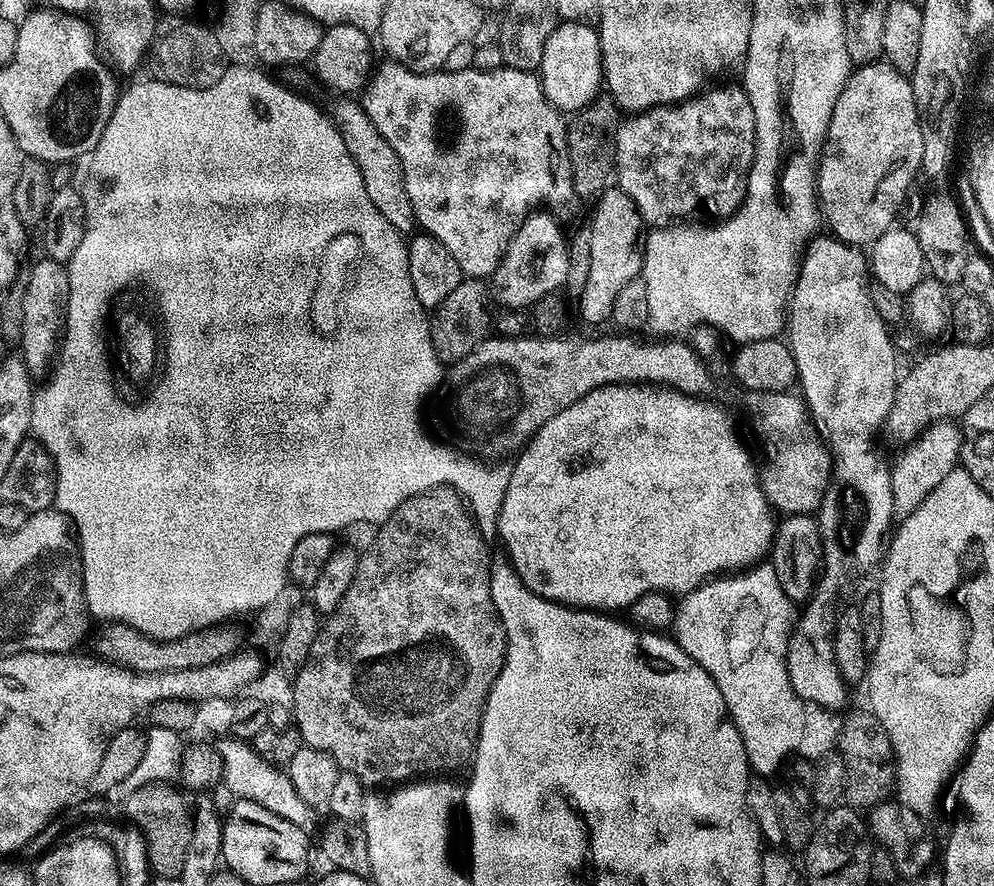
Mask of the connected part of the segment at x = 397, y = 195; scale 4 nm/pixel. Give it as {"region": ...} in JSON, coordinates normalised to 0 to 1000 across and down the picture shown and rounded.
{"region":[[[342,111],[335,122],[332,122],[332,130],[338,137],[339,144],[344,151],[344,160],[348,160],[348,169],[356,178],[356,187],[360,187],[360,196],[364,196],[364,205],[368,210],[368,219],[372,228],[380,233],[380,242],[392,251],[404,264],[415,261],[419,253],[419,243],[414,240],[412,233],[412,219],[408,219],[408,201],[404,192],[404,183],[400,174],[396,174],[396,165],[380,151],[380,142],[372,138],[365,116],[358,111]]]}

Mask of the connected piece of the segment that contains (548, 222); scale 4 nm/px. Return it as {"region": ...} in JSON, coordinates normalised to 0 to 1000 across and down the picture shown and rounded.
{"region":[[[543,237],[527,245],[526,253],[515,266],[507,290],[493,313],[497,334],[504,339],[511,350],[531,350],[549,332],[566,326],[569,314],[571,274],[569,262],[563,258],[558,243]]]}

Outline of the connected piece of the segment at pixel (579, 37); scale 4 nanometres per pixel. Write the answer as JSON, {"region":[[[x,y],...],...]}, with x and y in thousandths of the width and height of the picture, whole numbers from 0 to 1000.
{"region":[[[561,26],[549,44],[541,85],[549,111],[564,128],[578,129],[589,122],[606,99],[608,76],[604,69],[603,35],[594,27]]]}

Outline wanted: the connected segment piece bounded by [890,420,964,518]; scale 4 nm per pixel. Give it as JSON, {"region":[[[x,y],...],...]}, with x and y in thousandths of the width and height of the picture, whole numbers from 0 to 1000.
{"region":[[[949,474],[943,479],[938,479],[930,486],[925,494],[918,498],[908,507],[909,511],[901,519],[901,525],[896,525],[897,534],[897,576],[902,584],[914,582],[956,535],[962,527],[966,518],[966,500],[970,497],[970,489],[965,477]]]}

